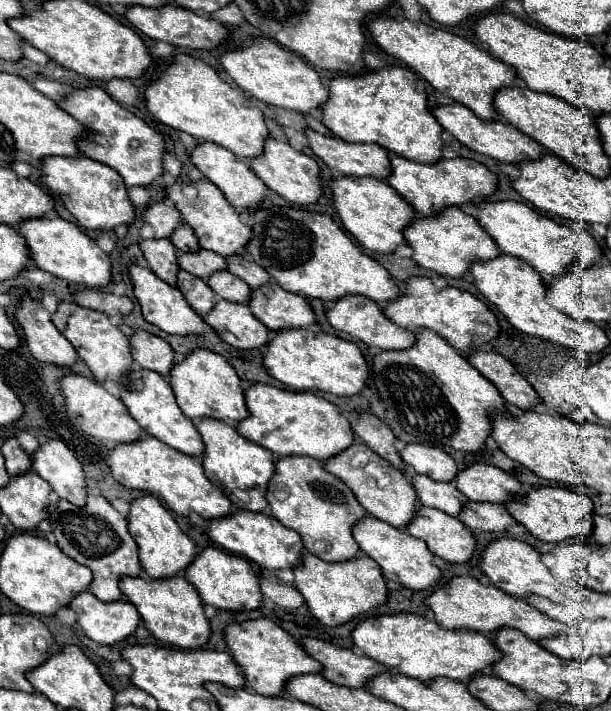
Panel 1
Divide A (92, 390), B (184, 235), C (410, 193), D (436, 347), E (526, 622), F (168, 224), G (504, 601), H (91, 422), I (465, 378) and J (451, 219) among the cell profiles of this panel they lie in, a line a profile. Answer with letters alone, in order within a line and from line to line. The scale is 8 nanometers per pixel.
A H
B
C
D I
E G
F
J

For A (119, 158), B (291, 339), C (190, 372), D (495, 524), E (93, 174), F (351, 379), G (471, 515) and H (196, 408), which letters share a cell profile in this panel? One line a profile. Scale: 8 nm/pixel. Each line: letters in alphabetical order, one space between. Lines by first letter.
A
B F
C H
D G
E

